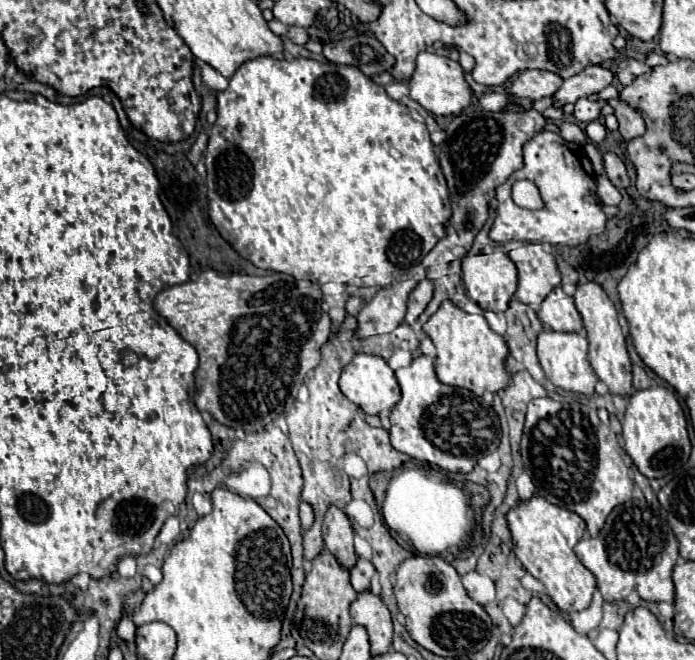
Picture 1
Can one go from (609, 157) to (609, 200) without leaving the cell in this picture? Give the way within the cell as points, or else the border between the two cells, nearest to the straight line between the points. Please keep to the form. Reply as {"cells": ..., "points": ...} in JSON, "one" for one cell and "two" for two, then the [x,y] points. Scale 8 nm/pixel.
{"cells":"two","points":[[603,176],[608,177],[610,182],[619,191],[623,192]]}

